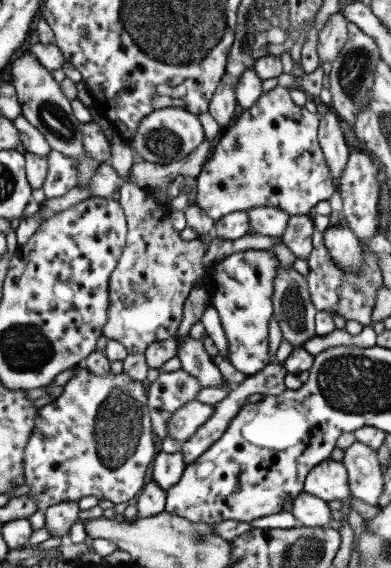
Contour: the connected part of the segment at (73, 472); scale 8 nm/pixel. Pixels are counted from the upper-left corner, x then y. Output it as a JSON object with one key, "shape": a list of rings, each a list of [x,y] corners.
{"shape":[[[81,363],[62,393],[38,409],[22,454],[28,496],[44,510],[62,501],[95,496],[112,504],[128,502],[145,485],[148,464],[157,454],[146,388],[124,371],[94,374]]]}

